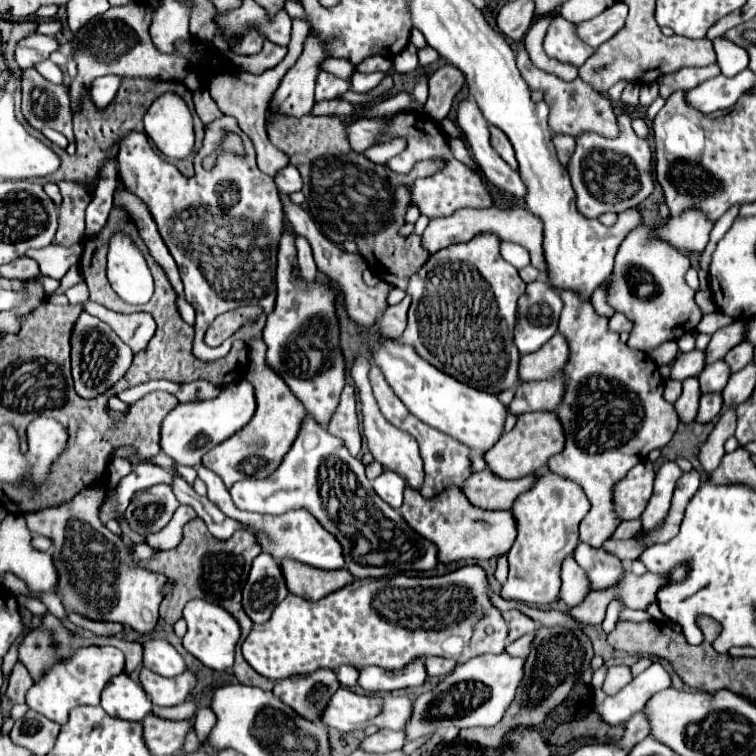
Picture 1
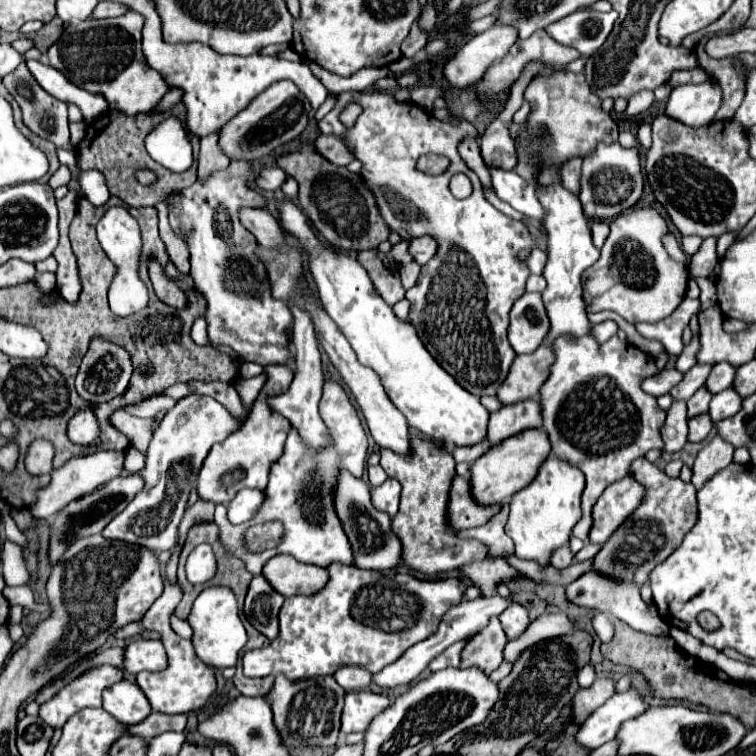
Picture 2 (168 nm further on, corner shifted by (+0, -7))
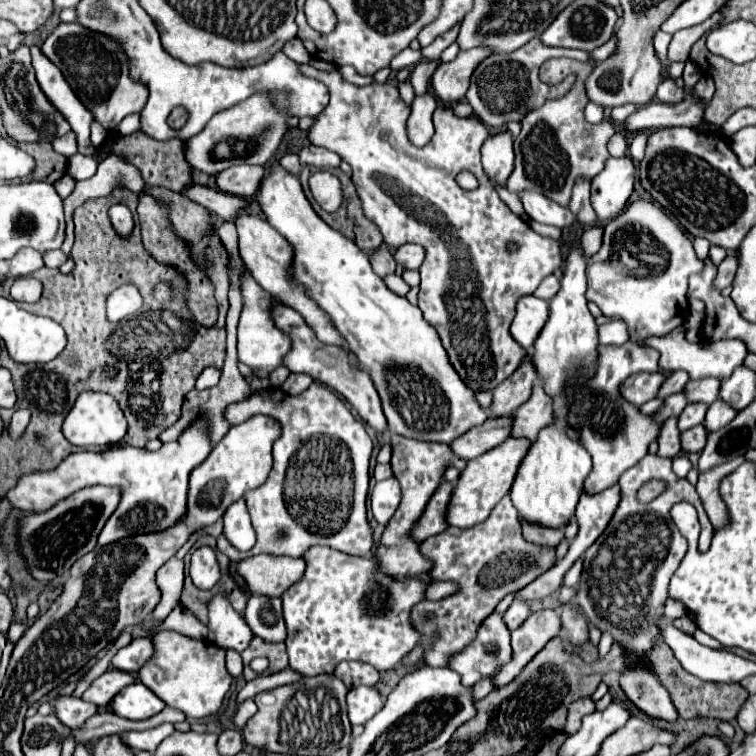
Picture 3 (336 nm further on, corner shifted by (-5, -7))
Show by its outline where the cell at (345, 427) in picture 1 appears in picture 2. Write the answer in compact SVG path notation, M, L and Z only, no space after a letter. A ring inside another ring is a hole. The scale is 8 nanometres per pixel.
M325 382L323 384L323 396L319 402L319 414L329 428L331 442L325 448L309 448L299 432L291 428L285 450L279 460L271 464L269 472L269 484L263 490L265 500L261 504L261 510L253 520L233 526L227 520L227 508L219 504L215 508L215 524L219 526L219 542L221 546L241 558L245 562L245 568L253 576L257 576L263 568L263 564L273 558L275 554L291 554L299 562L315 564L315 566L327 566L331 562L343 562L353 564L353 550L349 544L349 538L345 536L345 530L341 528L341 520L337 520L337 512L333 512L333 488L337 488L337 472L347 470L349 474L361 478L365 470L367 460L367 434L361 426L361 420L357 416L357 410L349 402L345 390L337 382ZM269 520L281 520L285 524L285 538L279 546L273 550L265 550L259 554L253 554L247 550L245 544L245 532L253 524L263 524Z

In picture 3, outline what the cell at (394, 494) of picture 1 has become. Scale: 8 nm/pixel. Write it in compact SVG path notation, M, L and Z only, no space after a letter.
M388 478L388 480L378 482L370 494L370 500L372 500L374 520L380 526L386 526L402 502L402 492L400 492L398 480Z

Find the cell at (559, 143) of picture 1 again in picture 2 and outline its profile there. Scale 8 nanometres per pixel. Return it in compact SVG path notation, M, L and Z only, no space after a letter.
M571 158L569 162L565 162L565 166L561 170L561 182L565 184L565 188L569 192L575 192L575 196L577 196L579 180L581 180L581 158Z

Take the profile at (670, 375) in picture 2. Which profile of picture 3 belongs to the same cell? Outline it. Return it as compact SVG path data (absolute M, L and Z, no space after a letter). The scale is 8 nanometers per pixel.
M654 372L654 374L634 374L634 376L630 376L622 384L622 396L626 400L630 400L632 404L642 406L644 402L648 402L648 400L652 400L652 398L658 396L664 380L666 380L666 376L662 372Z

